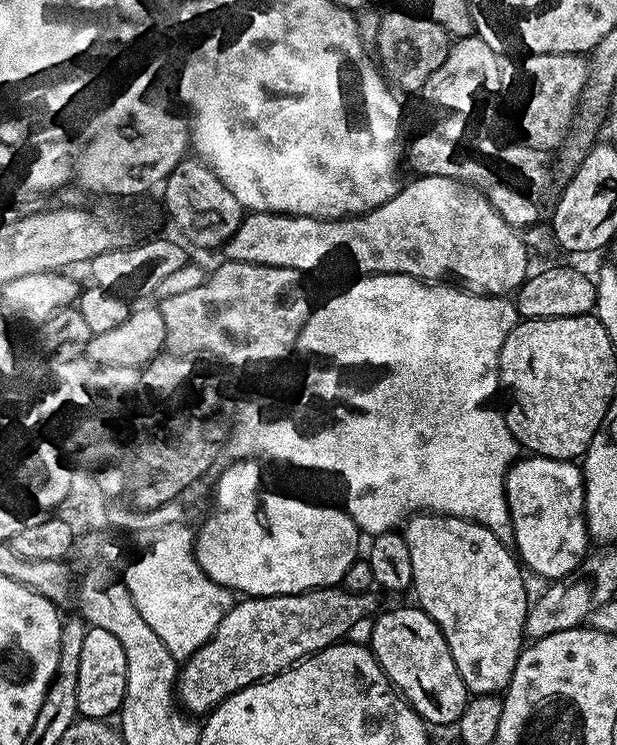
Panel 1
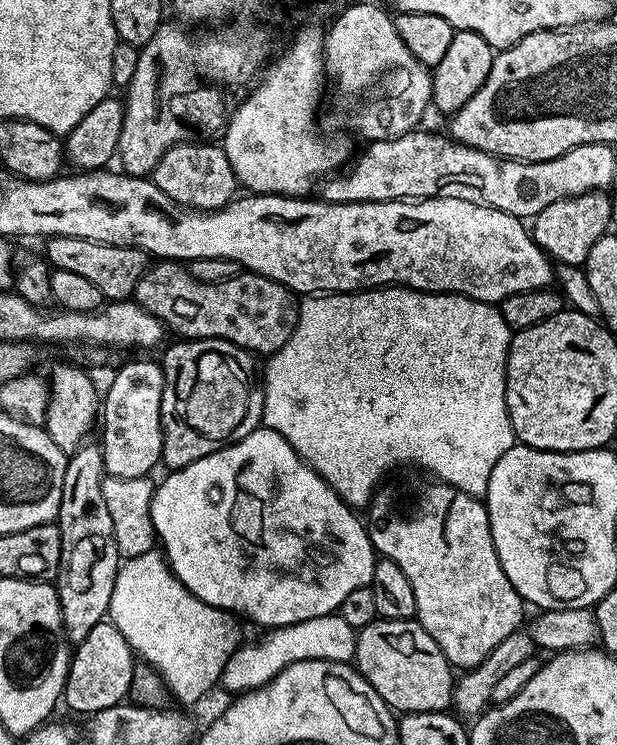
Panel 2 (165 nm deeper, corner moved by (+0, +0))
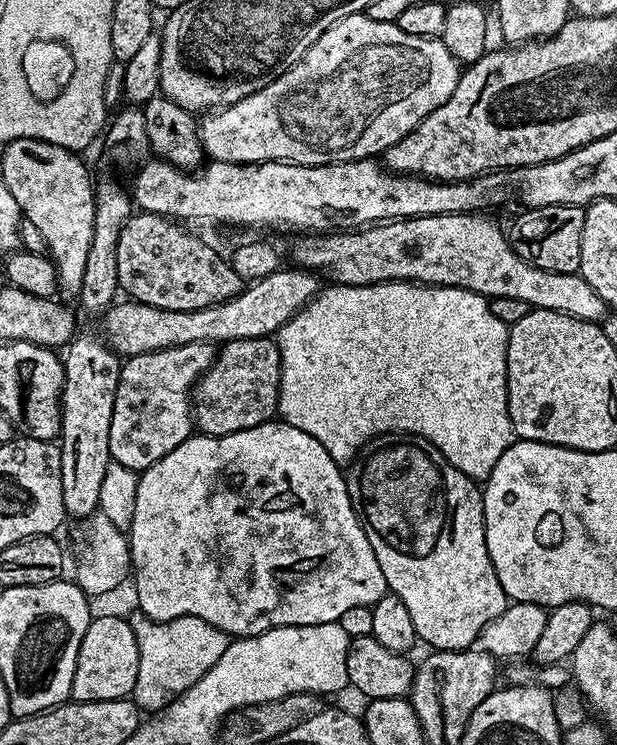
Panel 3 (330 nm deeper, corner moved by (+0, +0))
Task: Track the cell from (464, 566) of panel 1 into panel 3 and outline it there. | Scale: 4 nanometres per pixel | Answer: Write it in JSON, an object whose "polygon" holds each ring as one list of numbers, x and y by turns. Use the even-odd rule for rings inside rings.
{"polygon":[[388,434,379,441,380,448,375,448,375,443,364,445,356,459,351,461,346,468,348,493,352,499,352,505,356,511,356,517,360,519,360,525,364,528,366,538,370,538,370,546,378,558,378,566,382,566,382,574,388,583,388,591,393,596,402,598,406,610,410,610,410,618,414,622,414,630,421,641,429,644,429,649,438,652,463,652,471,649,479,641,482,630,502,610,506,610,510,603,507,594,502,590,502,582,498,582,498,574,490,562,490,554,486,550,486,530,484,529,484,498,477,481,472,480,462,470,458,470,448,459,438,451,429,440,411,434]]}

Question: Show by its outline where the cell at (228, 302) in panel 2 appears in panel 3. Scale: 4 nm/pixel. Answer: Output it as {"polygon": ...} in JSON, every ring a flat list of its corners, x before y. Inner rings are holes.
{"polygon":[[137,211,122,226,118,237,118,282,119,291,138,304,149,304,162,310,196,312,209,307,213,299,208,287,212,284,212,275,216,268,212,265,212,248,204,240,199,240,192,232,187,232,183,223,168,219,158,213]]}

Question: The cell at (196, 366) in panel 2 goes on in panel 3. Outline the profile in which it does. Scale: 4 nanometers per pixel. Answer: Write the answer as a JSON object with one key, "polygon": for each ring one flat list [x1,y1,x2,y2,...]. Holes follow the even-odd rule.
{"polygon":[[271,339,230,340,219,349,214,363,195,385,190,397,194,409,194,424,205,436,225,436,238,430,253,428,273,419,280,398,280,349]]}

